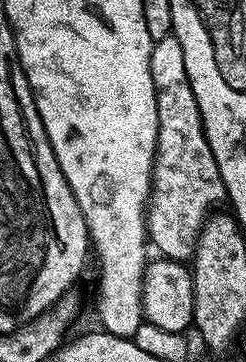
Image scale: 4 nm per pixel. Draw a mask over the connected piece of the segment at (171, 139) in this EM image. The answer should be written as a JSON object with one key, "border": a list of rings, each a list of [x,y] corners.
{"border":[[[174,33],[154,40],[149,57],[149,69],[153,73],[153,85],[157,93],[159,128],[155,146],[155,164],[151,170],[151,197],[147,200],[147,234],[150,246],[154,250],[156,247],[162,258],[187,261],[195,254],[203,222],[218,208],[215,206],[219,202],[224,202],[227,190],[221,181],[213,149],[209,149],[209,141],[205,137],[201,113],[197,109],[197,97],[193,97],[193,85],[189,85],[189,77],[185,73],[185,57],[181,53],[181,41],[177,41]]]}

